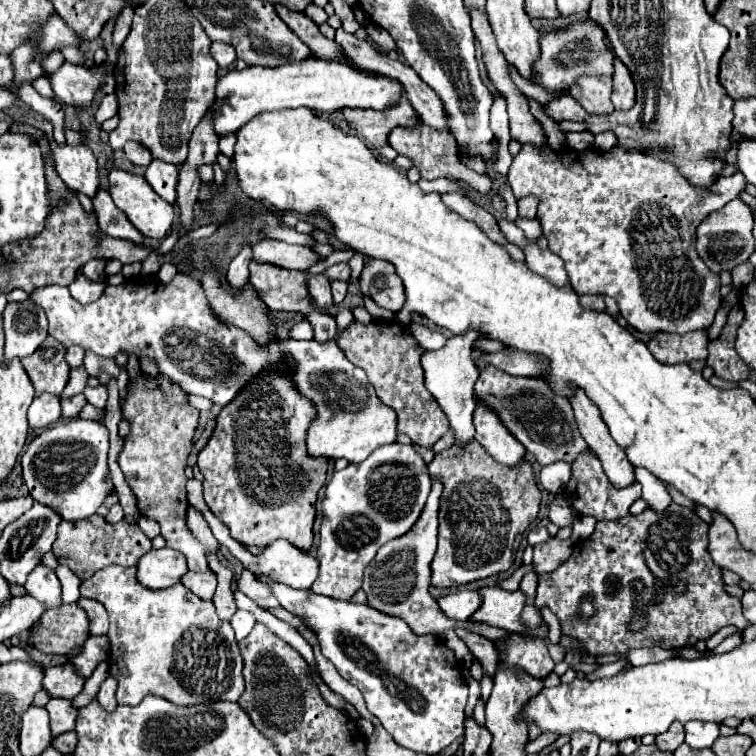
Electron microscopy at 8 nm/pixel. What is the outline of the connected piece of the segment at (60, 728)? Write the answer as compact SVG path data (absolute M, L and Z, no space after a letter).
M50 699L46 703L46 711L50 715L52 737L58 737L58 735L62 735L66 731L74 731L78 711L70 705L70 701L66 701L66 699Z

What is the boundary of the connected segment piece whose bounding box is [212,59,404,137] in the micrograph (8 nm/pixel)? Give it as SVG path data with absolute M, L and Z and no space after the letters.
M306 59L300 63L286 63L280 67L246 67L242 71L232 69L226 75L222 75L216 83L216 101L212 105L214 111L214 133L218 137L226 137L230 133L238 133L252 117L266 113L266 111L278 111L286 107L308 107L318 113L332 113L342 109L390 109L400 101L404 95L404 87L396 79L388 77L372 77L368 73L360 73L346 65L326 63L320 59Z

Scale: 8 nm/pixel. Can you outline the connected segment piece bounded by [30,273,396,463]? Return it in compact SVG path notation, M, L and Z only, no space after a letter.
M178 273L174 279L172 279L172 283L168 283L168 285L164 285L162 281L158 281L156 277L152 277L148 283L140 283L140 281L128 281L126 285L108 285L106 289L104 289L104 293L102 293L102 297L98 299L98 301L94 301L94 303L88 303L88 305L82 305L82 303L78 303L78 301L74 301L72 299L72 295L70 295L70 291L66 289L66 287L60 287L60 285L48 285L48 287L42 287L42 289L36 289L32 295L30 295L30 299L36 303L36 305L40 305L44 311L46 311L46 317L48 317L48 333L54 337L54 339L58 339L62 345L72 345L72 343L76 343L76 345L82 345L84 349L92 349L96 355L102 355L102 357L110 357L110 359L114 359L116 357L116 353L118 351L126 351L128 355L130 353L134 353L134 355L150 355L150 357L154 357L156 359L156 363L158 363L158 371L160 373L164 373L164 375L168 375L174 383L178 383L186 393L192 393L192 395L202 395L202 397L206 397L206 399L210 399L212 403L216 403L216 405L220 405L220 407L224 407L224 405L228 405L228 401L232 401L238 393L240 393L240 389L244 389L246 385L250 385L262 371L266 371L266 369L278 369L278 367L290 367L290 363L294 365L294 369L292 369L292 381L294 381L294 385L296 385L296 389L304 395L304 397L308 397L310 401L312 401L312 405L314 405L314 409L316 409L316 417L312 419L312 423L310 423L310 427L308 427L308 437L306 437L306 449L308 449L308 455L310 457L326 457L326 459L346 459L346 461L350 461L350 463L360 463L360 461L364 461L376 447L380 447L380 445L386 445L386 443L394 443L396 441L396 413L394 413L394 409L392 407L388 407L388 405L384 405L380 399L378 399L378 395L374 393L374 389L372 389L372 385L370 385L370 381L366 379L366 373L360 369L360 367L356 367L356 365L352 365L346 357L344 357L344 353L340 351L340 347L334 343L334 341L328 341L328 343L316 343L316 341L294 341L294 339L272 339L272 341L268 341L266 345L260 345L252 335L248 335L246 331L242 331L242 329L238 329L238 327L232 327L232 325L228 325L228 323L224 323L224 321L220 321L218 317L216 317L216 313L212 313L212 307L208 305L208 299L204 297L204 291L202 291L202 285L198 283L198 281L194 281L194 279L190 279L188 275L182 275L182 273Z

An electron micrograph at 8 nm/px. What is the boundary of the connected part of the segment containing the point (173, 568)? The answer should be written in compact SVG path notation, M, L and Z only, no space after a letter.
M170 547L151 549L139 559L136 569L136 579L146 589L166 589L188 571L184 555Z

